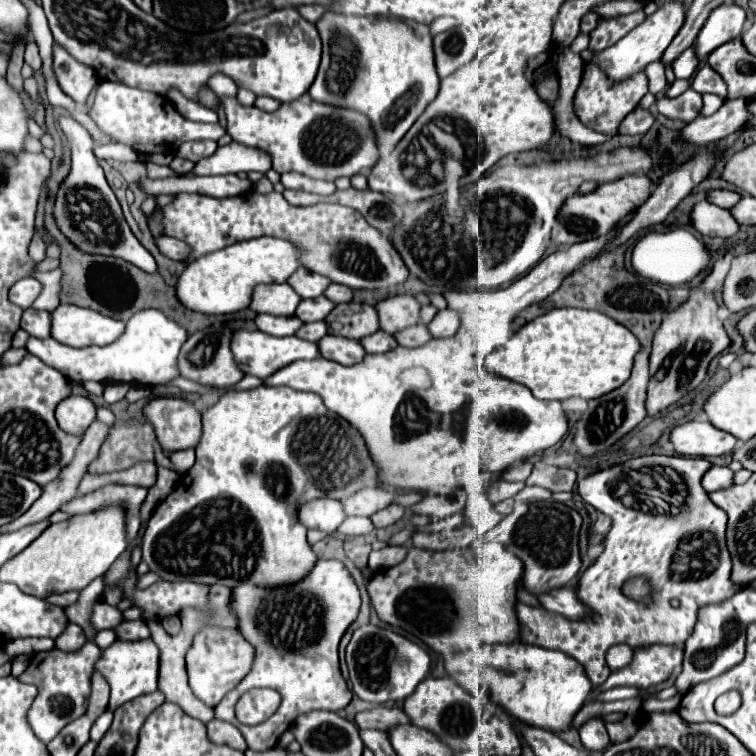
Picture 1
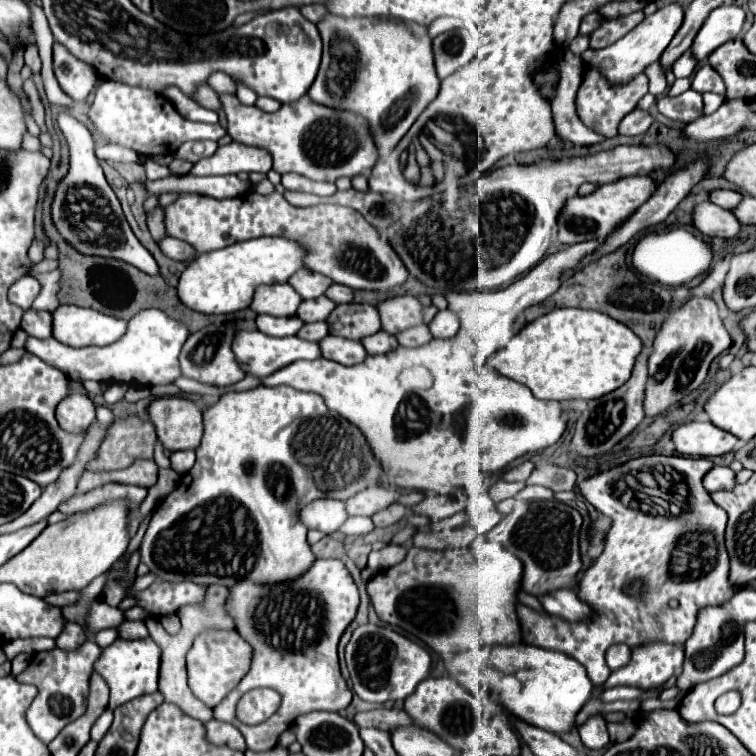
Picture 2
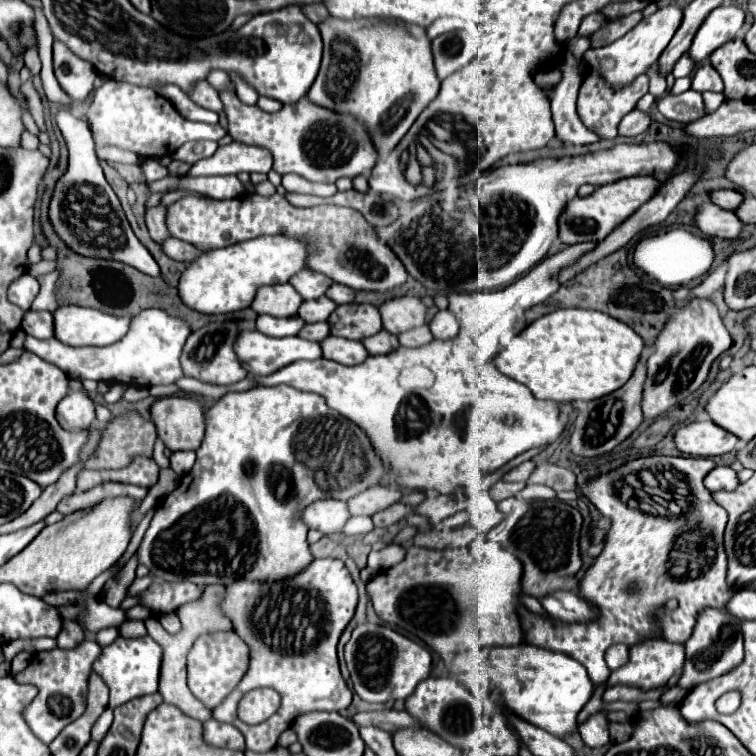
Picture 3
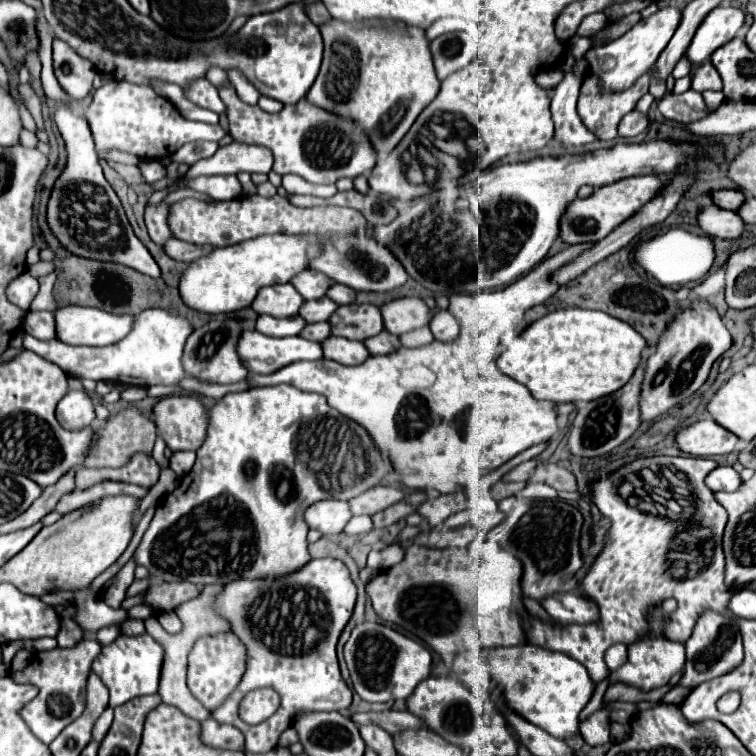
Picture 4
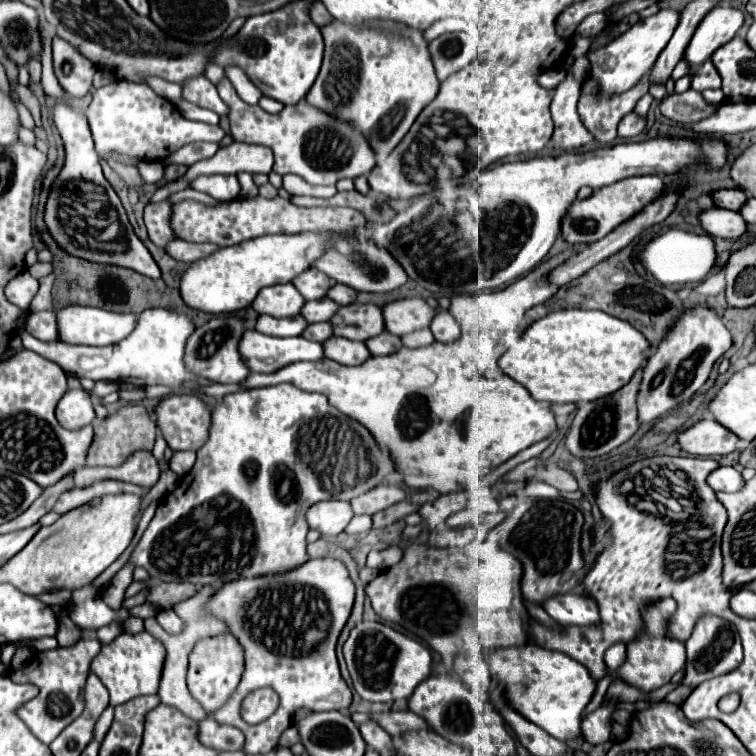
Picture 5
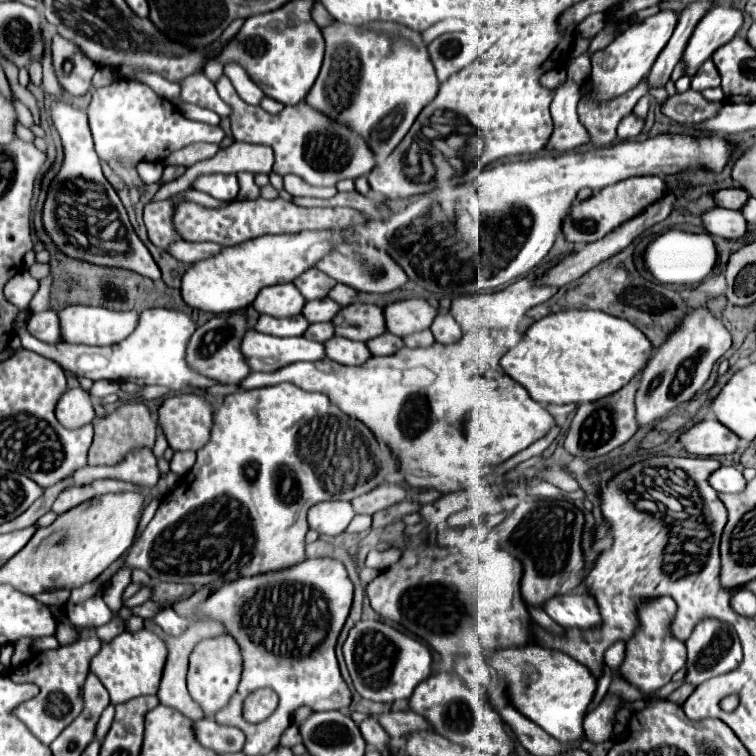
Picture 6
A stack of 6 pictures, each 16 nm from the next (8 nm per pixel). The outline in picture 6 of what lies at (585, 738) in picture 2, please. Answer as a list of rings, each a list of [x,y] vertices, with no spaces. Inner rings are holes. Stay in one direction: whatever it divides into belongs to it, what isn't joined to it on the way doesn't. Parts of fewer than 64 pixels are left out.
[[[604,696],[604,700],[600,702],[600,706],[584,718],[584,724],[582,724],[584,738],[590,740],[590,742],[594,742],[594,744],[610,740],[612,726],[614,726],[614,714],[616,714],[616,710],[618,710],[620,704],[622,704],[620,698],[616,698],[616,696]]]

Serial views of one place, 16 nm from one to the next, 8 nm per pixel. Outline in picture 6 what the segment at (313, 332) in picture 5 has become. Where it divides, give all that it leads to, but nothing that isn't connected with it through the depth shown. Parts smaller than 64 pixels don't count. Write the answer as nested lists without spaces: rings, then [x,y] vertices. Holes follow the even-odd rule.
[[[322,322],[322,324],[310,324],[304,332],[304,338],[308,340],[316,340],[316,342],[326,342],[334,336],[334,328],[330,322]]]

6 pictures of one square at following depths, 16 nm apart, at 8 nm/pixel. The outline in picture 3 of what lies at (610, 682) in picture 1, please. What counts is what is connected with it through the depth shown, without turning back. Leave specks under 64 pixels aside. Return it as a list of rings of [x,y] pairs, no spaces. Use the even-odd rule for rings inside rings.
[[[650,640],[650,642],[642,642],[630,648],[630,662],[624,664],[622,668],[614,670],[610,674],[610,678],[606,680],[606,686],[612,684],[632,684],[636,688],[642,690],[650,690],[650,688],[658,688],[664,686],[672,674],[680,672],[684,664],[684,646],[680,644],[668,644],[662,640]]]

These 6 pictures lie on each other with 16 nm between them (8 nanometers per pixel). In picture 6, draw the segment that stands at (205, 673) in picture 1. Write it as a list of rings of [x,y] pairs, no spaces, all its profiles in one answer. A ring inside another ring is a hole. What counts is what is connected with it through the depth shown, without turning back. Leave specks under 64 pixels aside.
[[[220,634],[216,638],[200,640],[198,646],[190,654],[190,668],[187,672],[187,688],[192,698],[202,706],[204,714],[214,716],[224,704],[228,704],[230,696],[236,692],[242,674],[242,650],[238,642],[230,634]]]

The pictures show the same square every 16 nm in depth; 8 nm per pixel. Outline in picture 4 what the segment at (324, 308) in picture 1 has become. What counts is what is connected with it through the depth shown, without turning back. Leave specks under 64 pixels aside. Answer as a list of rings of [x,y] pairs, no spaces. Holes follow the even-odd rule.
[[[322,296],[322,298],[318,298],[318,300],[308,300],[308,302],[304,302],[298,314],[300,314],[306,322],[324,322],[324,320],[328,320],[328,318],[332,316],[332,312],[334,312],[336,308],[338,308],[338,306],[336,306],[332,300],[328,300],[326,296]]]

